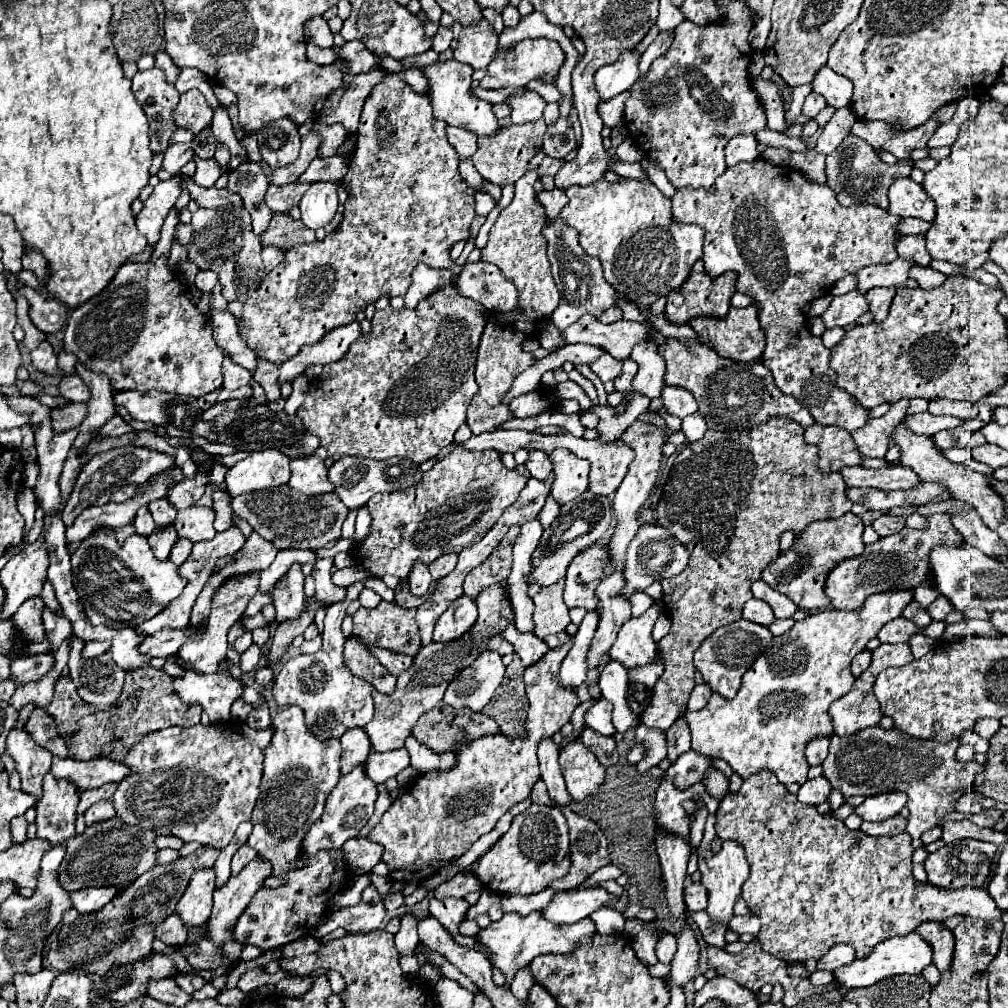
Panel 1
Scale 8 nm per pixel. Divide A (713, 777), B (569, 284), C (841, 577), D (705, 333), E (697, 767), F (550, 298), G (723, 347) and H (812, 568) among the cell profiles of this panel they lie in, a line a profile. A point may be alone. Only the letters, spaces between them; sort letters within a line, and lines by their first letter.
A
B
C
D G
E
F
H

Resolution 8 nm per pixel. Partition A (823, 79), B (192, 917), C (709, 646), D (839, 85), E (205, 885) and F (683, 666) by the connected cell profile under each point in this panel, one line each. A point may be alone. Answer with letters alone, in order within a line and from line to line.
A D
B E
C
F

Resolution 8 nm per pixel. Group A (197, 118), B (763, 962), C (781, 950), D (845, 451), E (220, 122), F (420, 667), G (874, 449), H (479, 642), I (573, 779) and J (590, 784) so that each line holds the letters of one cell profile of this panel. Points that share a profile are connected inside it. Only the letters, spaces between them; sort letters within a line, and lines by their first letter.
A
B
C
D
E
F H
G
I J

